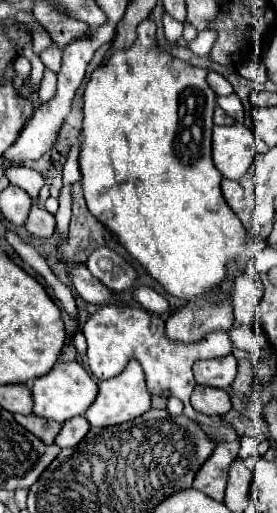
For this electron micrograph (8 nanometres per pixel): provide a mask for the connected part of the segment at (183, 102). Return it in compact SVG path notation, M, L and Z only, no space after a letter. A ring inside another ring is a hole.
M148 17L144 19L140 25L138 25L138 39L134 41L132 49L128 51L116 51L108 65L106 67L100 67L92 73L92 79L84 91L84 123L82 123L82 143L80 143L80 157L78 157L78 165L80 165L80 173L82 173L82 179L80 179L80 185L84 189L84 197L86 197L86 203L88 203L88 209L90 213L102 223L106 225L114 235L116 239L120 241L120 245L138 261L146 267L146 271L160 283L164 285L164 289L182 299L182 301L190 301L194 297L200 297L200 295L206 295L210 293L216 285L220 285L226 277L228 277L228 271L226 271L226 265L228 261L232 259L238 259L240 263L240 271L234 271L234 277L238 277L240 273L246 271L248 267L248 261L254 257L254 251L258 251L256 247L256 241L250 243L246 239L246 229L242 225L242 221L238 219L238 215L228 207L228 203L224 201L222 197L222 191L220 191L220 181L222 181L222 175L220 171L214 167L212 163L212 149L210 149L210 137L212 137L212 111L216 107L216 93L210 89L208 81L206 81L206 75L208 75L208 69L202 69L202 67L192 67L188 63L182 63L170 55L164 55L164 53L158 53L156 51L156 23ZM180 113L184 115L184 133L192 133L192 135L186 135L186 143L184 145L190 145L190 149L196 149L196 161L192 165L184 165L180 161L180 157L176 155L176 149L174 149L174 139L176 139L176 133L178 133L178 125L182 121Z

